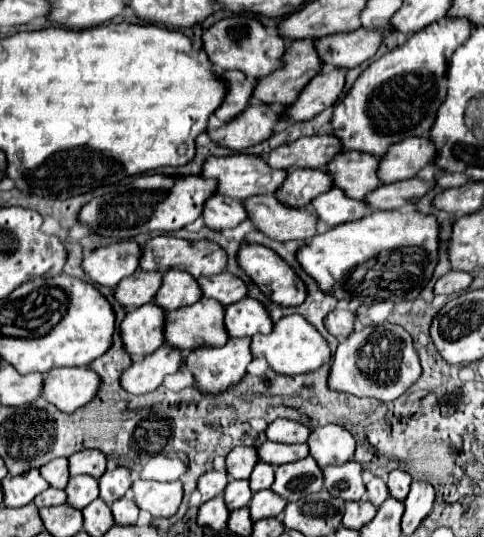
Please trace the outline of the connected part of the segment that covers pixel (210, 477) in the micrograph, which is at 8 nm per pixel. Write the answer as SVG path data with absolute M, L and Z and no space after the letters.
M212 469L212 471L204 473L200 477L200 481L198 481L198 489L202 493L202 501L208 501L208 499L212 499L216 495L222 495L224 489L226 489L226 485L228 485L228 473L226 473L226 469L220 469L220 471Z

